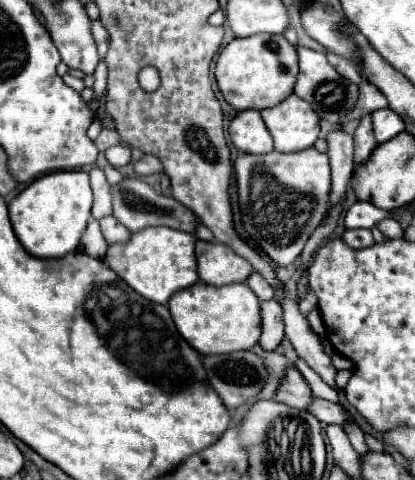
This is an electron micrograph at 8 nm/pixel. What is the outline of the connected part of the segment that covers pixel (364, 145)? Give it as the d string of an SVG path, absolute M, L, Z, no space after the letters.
M365 115L363 119L361 119L361 123L359 123L359 127L355 129L355 155L353 155L353 165L355 167L359 167L359 165L363 165L367 159L369 159L369 155L373 153L373 149L375 149L375 137L373 137L373 127L371 127L371 117L369 115Z

